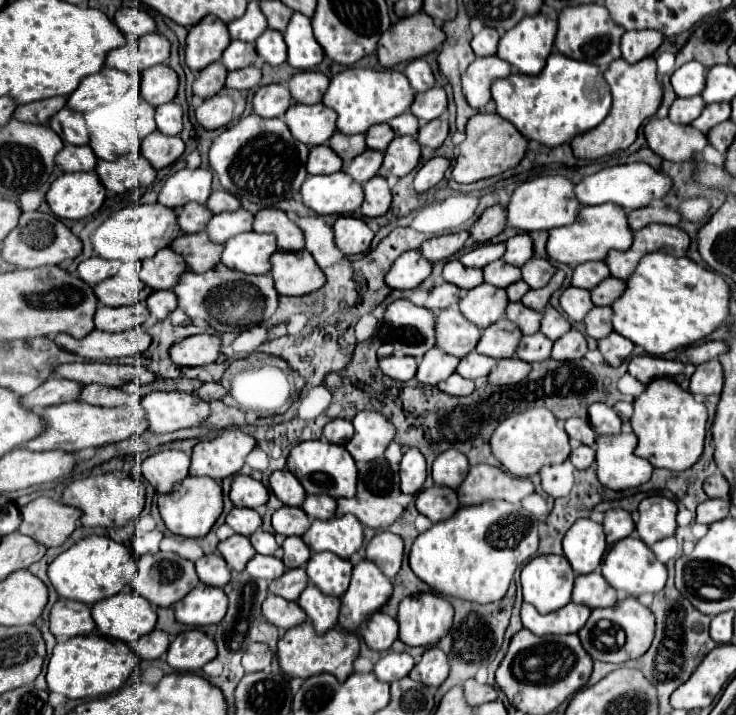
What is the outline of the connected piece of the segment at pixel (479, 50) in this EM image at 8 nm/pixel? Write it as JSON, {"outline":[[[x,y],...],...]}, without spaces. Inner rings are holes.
{"outline":[[[484,28],[480,34],[474,36],[472,50],[476,56],[494,56],[498,48],[498,40],[500,40],[500,34],[496,30]]]}

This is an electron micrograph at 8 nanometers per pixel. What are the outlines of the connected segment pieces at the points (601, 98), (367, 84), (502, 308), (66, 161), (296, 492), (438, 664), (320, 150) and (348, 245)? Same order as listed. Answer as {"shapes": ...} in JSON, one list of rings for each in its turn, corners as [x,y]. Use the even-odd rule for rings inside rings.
{"shapes":[[[[550,54],[546,68],[538,76],[512,74],[492,84],[492,98],[498,114],[512,122],[522,136],[546,146],[570,142],[576,134],[592,130],[610,112],[610,86],[602,72],[588,62],[578,62],[562,54]]],[[[348,68],[330,80],[330,86],[322,100],[328,108],[338,114],[338,130],[342,134],[366,134],[370,126],[388,122],[410,108],[414,92],[408,78],[396,70],[370,70],[370,68]]],[[[480,284],[472,290],[466,290],[460,298],[460,312],[464,318],[474,322],[478,328],[488,328],[500,316],[506,314],[508,294],[504,288],[496,288],[492,284]]],[[[64,144],[56,156],[56,164],[64,172],[92,172],[96,168],[96,154],[90,146],[72,146]]],[[[276,470],[270,476],[270,488],[276,494],[276,498],[286,506],[302,506],[306,498],[304,488],[296,480],[296,476],[290,474],[290,470]]],[[[432,646],[422,654],[422,660],[412,668],[410,678],[426,686],[438,688],[448,678],[448,670],[450,666],[448,666],[446,654],[440,648]]],[[[322,144],[310,150],[306,170],[310,174],[332,174],[342,170],[342,158],[328,144]]],[[[340,216],[334,222],[334,238],[336,238],[336,246],[340,248],[342,254],[346,254],[346,256],[364,254],[364,252],[368,252],[372,240],[374,240],[374,232],[360,218]]]]}

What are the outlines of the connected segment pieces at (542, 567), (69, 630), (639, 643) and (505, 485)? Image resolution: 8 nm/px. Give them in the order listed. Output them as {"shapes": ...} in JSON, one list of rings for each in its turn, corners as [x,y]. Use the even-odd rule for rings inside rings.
{"shapes":[[[[536,556],[522,570],[524,602],[532,604],[540,614],[560,610],[570,602],[574,586],[574,570],[564,556]]],[[[60,598],[50,610],[50,632],[56,638],[72,638],[94,632],[90,606],[76,600]]],[[[626,598],[626,600],[622,600],[622,602],[616,602],[616,606],[612,606],[612,608],[596,608],[596,610],[592,610],[592,614],[590,614],[590,618],[588,618],[588,622],[586,622],[586,626],[578,632],[578,636],[580,636],[580,640],[582,640],[584,650],[586,650],[594,660],[622,664],[622,662],[626,662],[626,660],[640,658],[640,656],[648,650],[648,646],[652,644],[652,638],[654,638],[654,614],[652,614],[646,606],[642,606],[636,598]],[[600,620],[610,620],[612,624],[620,626],[620,628],[626,632],[626,644],[624,644],[624,648],[604,652],[604,650],[600,650],[600,648],[594,646],[594,640],[590,638],[590,634],[592,634],[592,630],[596,628],[596,624],[598,624]]],[[[478,464],[470,468],[466,480],[456,492],[462,506],[472,506],[488,500],[506,500],[516,504],[534,492],[534,484],[528,478],[512,476],[496,466]]]]}

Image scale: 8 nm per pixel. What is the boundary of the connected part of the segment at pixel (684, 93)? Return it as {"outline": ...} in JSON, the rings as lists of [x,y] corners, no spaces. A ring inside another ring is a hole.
{"outline":[[[688,62],[680,66],[672,74],[672,86],[674,86],[674,92],[682,98],[700,94],[706,86],[706,68],[700,66],[700,62]]]}

